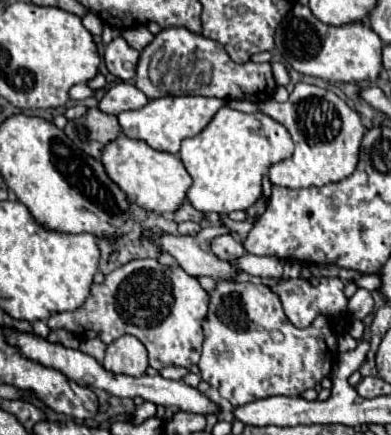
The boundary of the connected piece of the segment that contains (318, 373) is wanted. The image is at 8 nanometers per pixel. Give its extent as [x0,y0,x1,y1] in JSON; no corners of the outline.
[199,281,337,407]

